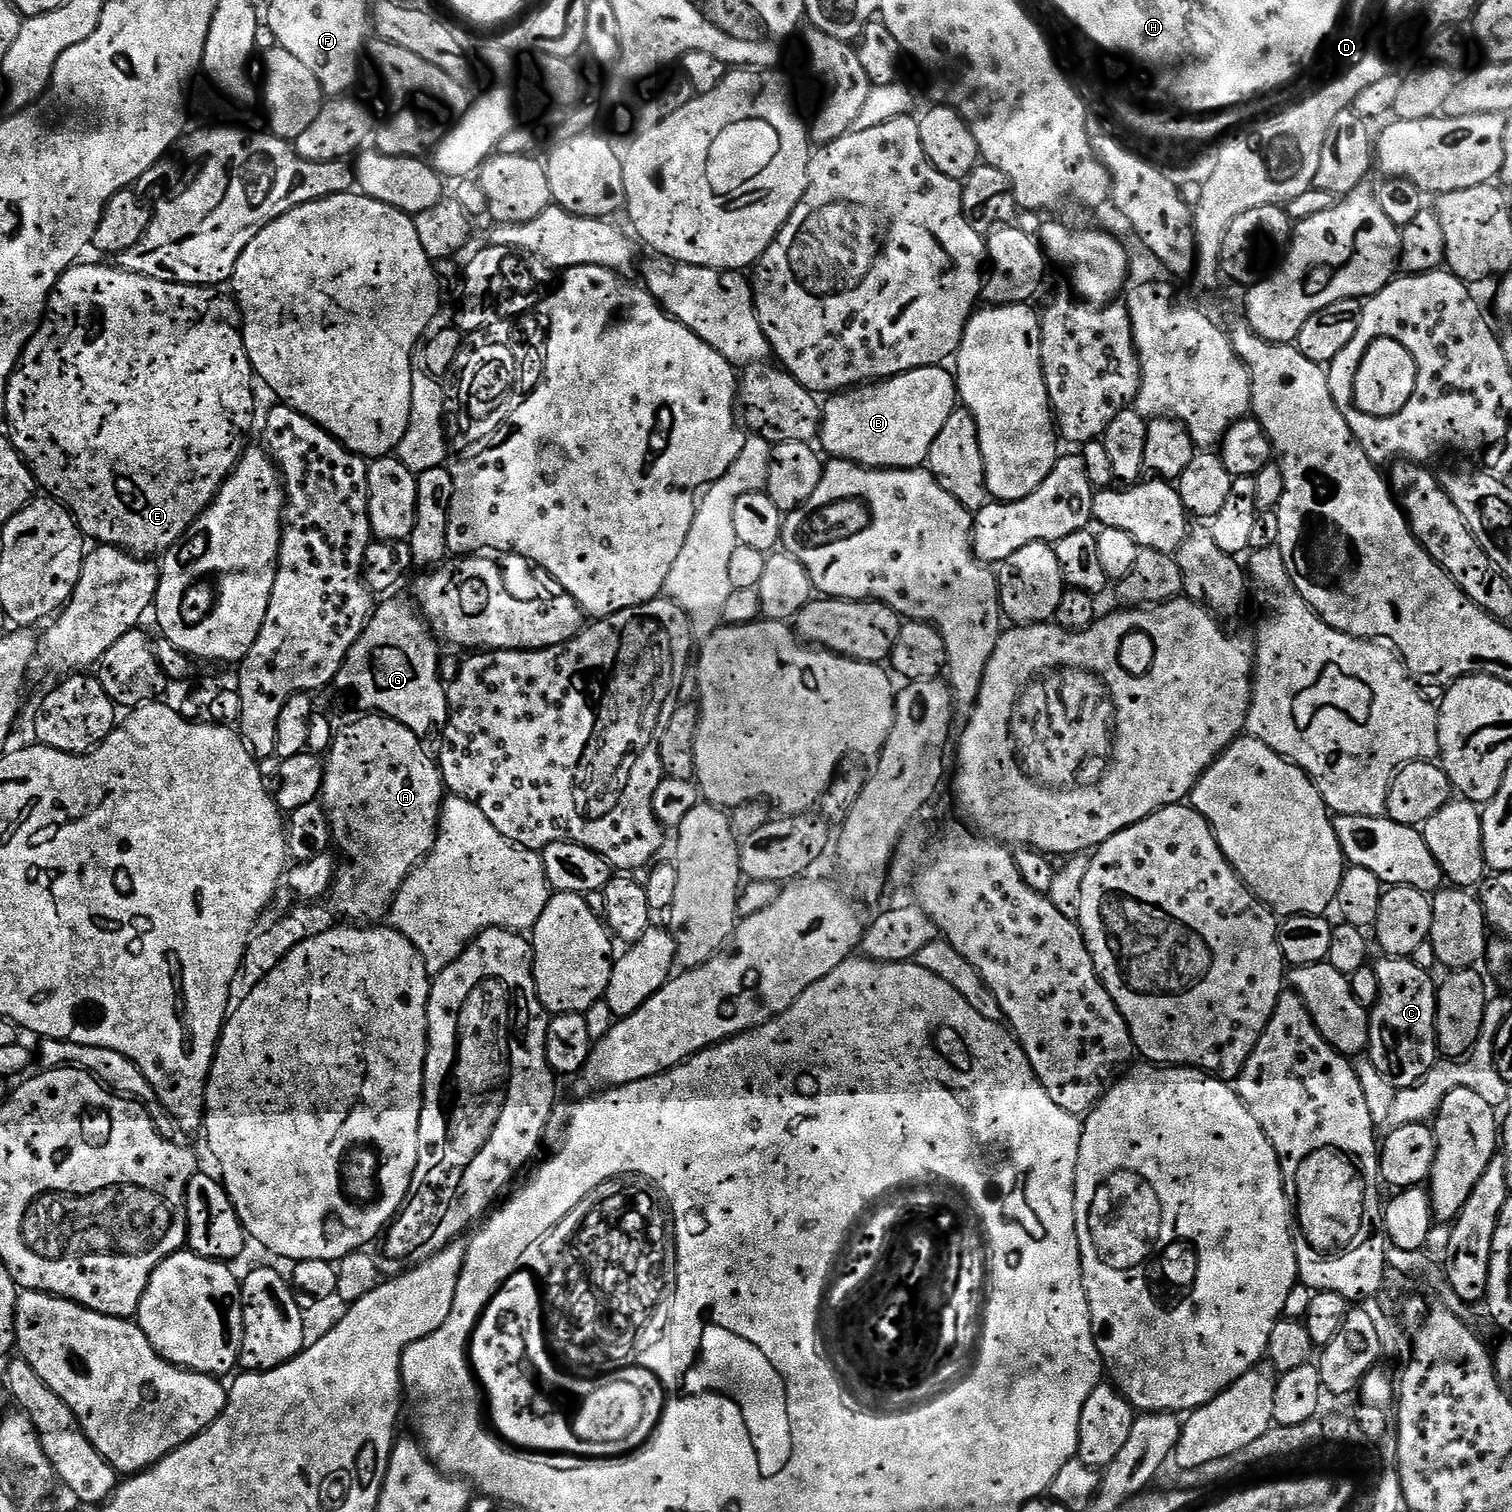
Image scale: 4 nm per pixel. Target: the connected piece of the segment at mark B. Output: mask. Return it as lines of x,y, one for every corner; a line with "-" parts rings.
933,366
930,368
919,368
903,372
900,376
891,376
888,380
877,380
863,386
857,386
842,392
829,395
822,404
822,415
820,417
820,434
818,444
829,457
838,460
848,460
852,464
861,464
863,468
918,468
927,461
930,454
930,446
934,446
934,438
938,438
942,426
946,426
946,418
955,412
958,407
958,393
956,391
956,378
947,367

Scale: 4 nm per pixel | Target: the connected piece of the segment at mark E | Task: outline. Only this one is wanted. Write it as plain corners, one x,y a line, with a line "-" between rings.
77,262
60,275
56,289
48,297
48,310
40,327
20,355
20,362
8,379
6,410
3,415
12,427
10,439
28,463
37,485
54,500
64,504
76,518
76,524
89,541
112,544
141,558
156,558
173,548
186,530
212,504
228,475
249,447
248,431
256,416
256,392
252,389
254,373
246,354
240,310
231,295
223,296
216,286
175,284
158,278
128,272
125,268

